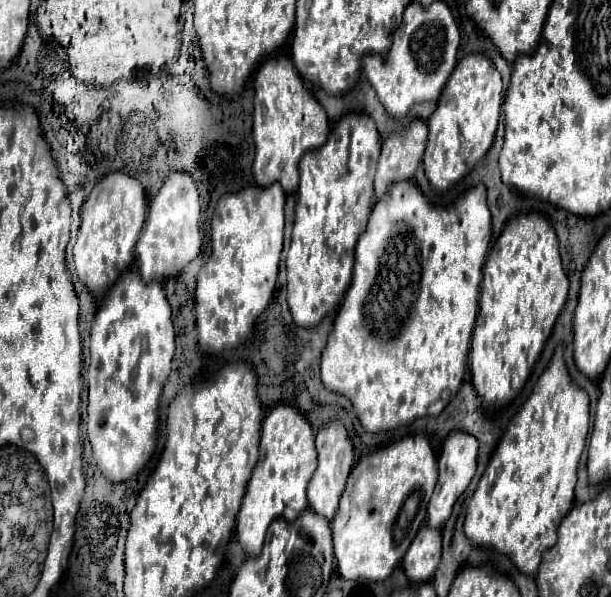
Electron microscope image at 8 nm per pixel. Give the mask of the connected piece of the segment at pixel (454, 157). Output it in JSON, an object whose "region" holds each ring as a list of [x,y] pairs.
{"region":[[[479,53],[463,57],[455,65],[455,71],[451,73],[451,79],[447,81],[437,101],[435,113],[429,117],[429,137],[423,167],[427,179],[437,191],[447,191],[449,187],[453,187],[489,151],[497,131],[501,103],[503,83],[491,59]]]}

